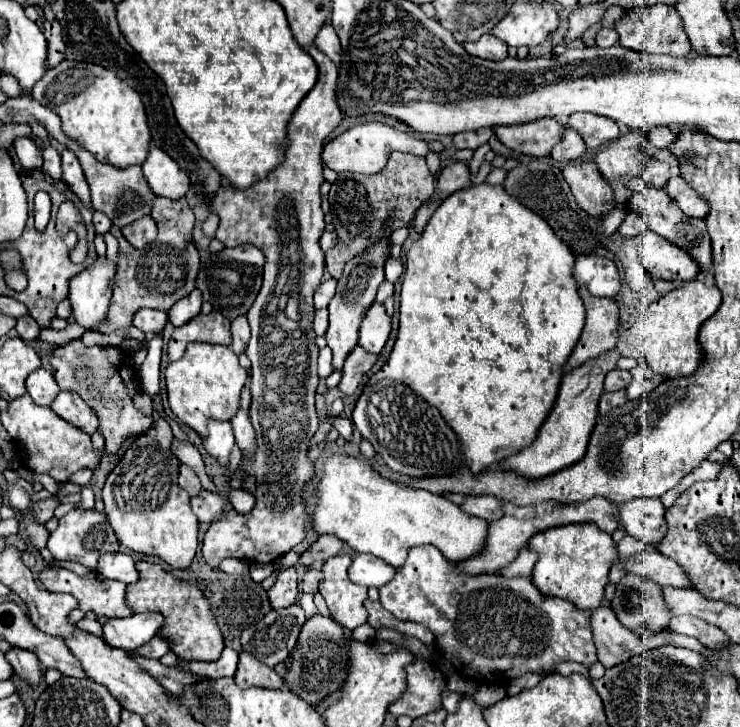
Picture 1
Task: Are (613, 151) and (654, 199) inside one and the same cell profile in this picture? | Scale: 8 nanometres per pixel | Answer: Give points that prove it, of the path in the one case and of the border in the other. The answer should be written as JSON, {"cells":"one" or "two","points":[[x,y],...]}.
{"cells":"two","points":[[629,209],[628,202],[631,196],[631,190],[627,185],[629,179],[638,177],[644,180],[644,182],[653,189],[664,189]]}

